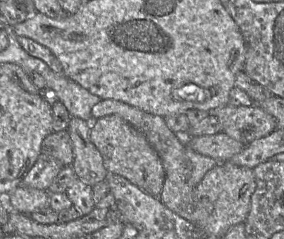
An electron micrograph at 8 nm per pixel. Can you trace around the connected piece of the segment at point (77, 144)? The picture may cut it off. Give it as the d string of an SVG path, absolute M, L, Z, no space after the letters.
M71 117L67 131L74 156L71 167L77 178L91 187L105 181L108 172L100 152L90 140L91 122Z

